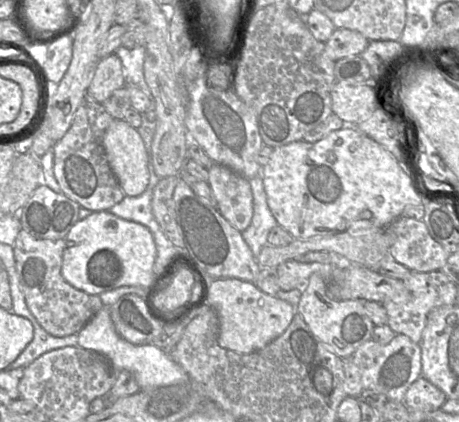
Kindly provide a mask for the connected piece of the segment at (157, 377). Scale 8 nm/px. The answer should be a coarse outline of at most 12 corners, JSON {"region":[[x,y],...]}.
{"region":[[103,305],[78,346],[127,370],[140,390],[188,384],[169,353],[122,338]]}

